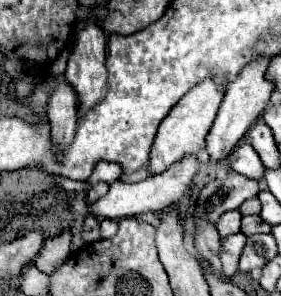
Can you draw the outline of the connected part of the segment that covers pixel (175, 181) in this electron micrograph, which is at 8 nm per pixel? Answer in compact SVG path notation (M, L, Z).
M186 156L184 160L172 164L168 170L164 170L160 176L152 176L152 178L146 178L146 180L136 182L136 184L126 184L126 182L118 180L114 184L110 184L110 190L108 190L106 196L102 196L100 200L96 200L94 204L88 206L88 214L118 220L118 218L138 216L138 214L144 214L144 212L158 212L160 208L166 208L166 206L180 200L180 196L190 186L196 170L198 170L198 158Z

